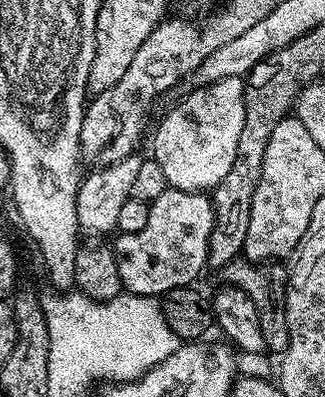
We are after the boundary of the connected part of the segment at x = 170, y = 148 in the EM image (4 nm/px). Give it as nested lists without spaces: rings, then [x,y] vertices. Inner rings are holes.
[[[223,77],[223,81],[215,81],[206,87],[192,88],[188,92],[190,95],[183,96],[166,113],[153,135],[151,158],[159,161],[170,187],[180,191],[209,193],[219,185],[219,181],[223,181],[223,177],[227,177],[231,165],[235,165],[239,149],[239,133],[243,133],[245,84],[246,80],[242,77]]]

